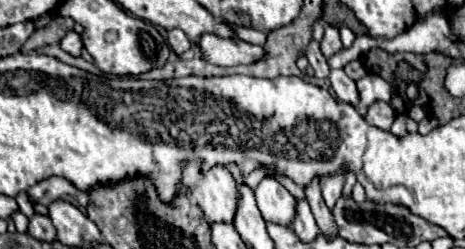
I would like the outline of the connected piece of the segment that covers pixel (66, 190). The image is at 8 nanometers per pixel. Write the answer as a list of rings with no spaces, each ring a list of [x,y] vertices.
[[[56,176],[54,178],[48,178],[48,180],[42,180],[36,186],[32,186],[28,190],[28,200],[32,204],[38,202],[38,204],[48,206],[50,202],[58,200],[58,194],[70,194],[70,196],[78,198],[78,202],[80,202],[82,208],[88,208],[88,194],[76,190],[70,182],[66,182],[64,178],[56,178]]]

